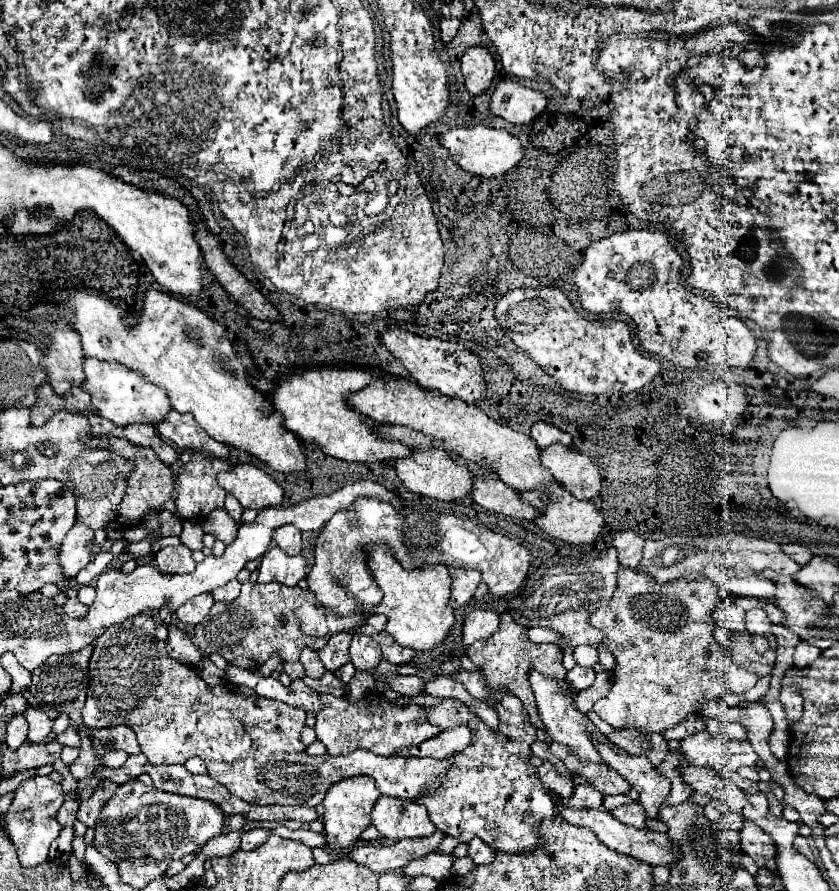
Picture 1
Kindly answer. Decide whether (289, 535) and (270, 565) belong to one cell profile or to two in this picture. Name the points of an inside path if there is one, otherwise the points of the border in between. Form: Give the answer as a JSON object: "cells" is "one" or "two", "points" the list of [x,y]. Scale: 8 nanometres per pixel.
{"cells":"two","points":[[277,547],[281,548],[283,552],[286,552],[291,556],[300,555]]}

